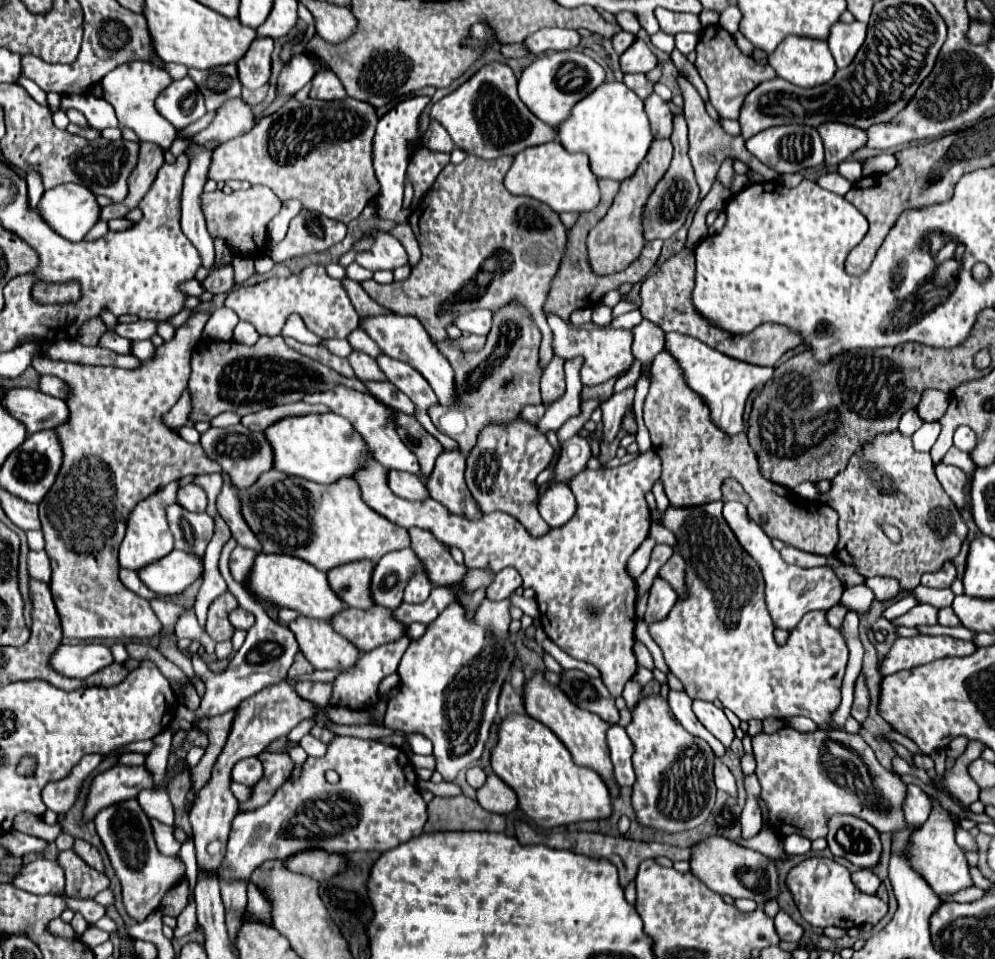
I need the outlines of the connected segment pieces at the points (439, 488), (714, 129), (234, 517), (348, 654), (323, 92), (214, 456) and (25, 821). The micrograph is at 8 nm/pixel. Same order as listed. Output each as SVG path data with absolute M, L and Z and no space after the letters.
M443 450L425 484L429 496L447 506L451 512L467 518L481 518L463 478L465 460L467 456L461 454L461 450Z
M679 76L679 86L683 90L683 100L685 100L685 108L683 108L683 114L685 114L685 120L687 120L687 126L689 126L689 160L693 164L693 170L695 170L695 178L697 178L697 184L701 188L701 198L707 196L707 192L711 190L713 182L715 182L715 174L719 172L719 166L725 158L731 158L731 160L741 160L743 164L747 164L751 170L759 172L765 176L765 180L777 180L779 174L767 166L763 166L763 162L759 162L753 154L747 154L747 148L745 148L745 140L743 136L731 136L727 134L705 110L705 104L703 104L703 98L699 96L699 92L683 78Z
M223 482L223 488L217 496L217 510L221 514L221 518L227 522L231 534L235 536L239 546L251 546L251 550L259 550L259 540L255 538L255 534L251 534L251 530L247 530L247 522L243 522L243 516L239 514L239 490L227 482Z
M299 616L293 622L289 622L287 628L295 634L299 648L303 650L303 656L317 670L347 670L355 666L359 658L359 650L347 638L337 634L325 620Z
M325 70L313 76L309 96L319 100L337 100L337 98L347 98L347 92L335 74L331 70Z
M243 424L229 428L209 428L201 434L199 444L203 446L207 458L217 462L239 490L247 490L247 486L255 484L255 478L259 478L259 474L273 468L271 446L267 446L267 438L263 438L263 432L253 432Z
M21 812L15 817L13 829L48 842L53 842L61 832L61 825L59 823L48 825L39 816L29 812Z

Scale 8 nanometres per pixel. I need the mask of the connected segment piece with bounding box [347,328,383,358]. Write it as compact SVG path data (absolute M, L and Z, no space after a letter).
M363 328L353 330L353 332L347 336L347 340L349 340L349 344L351 344L355 350L365 352L365 354L369 354L369 356L373 356L373 358L377 358L377 356L383 354L383 352L379 350L379 346L369 338L369 334L367 334Z

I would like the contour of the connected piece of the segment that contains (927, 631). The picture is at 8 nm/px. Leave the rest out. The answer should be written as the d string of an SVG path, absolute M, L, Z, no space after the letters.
M937 623L936 625L933 625L933 626L919 626L917 628L923 635L951 636L953 638L957 638L957 639L965 640L965 641L971 641L976 634L966 629L962 625L958 627L946 627Z

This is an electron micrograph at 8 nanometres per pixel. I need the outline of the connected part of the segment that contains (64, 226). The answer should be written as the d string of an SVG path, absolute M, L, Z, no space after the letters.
M63 184L45 190L37 206L43 222L69 242L81 242L99 222L99 204L95 196L91 190L77 184Z

